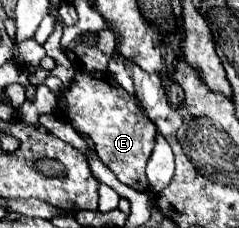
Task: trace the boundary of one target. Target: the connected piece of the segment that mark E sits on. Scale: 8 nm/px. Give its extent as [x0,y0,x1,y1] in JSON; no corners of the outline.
[53,71,157,193]

